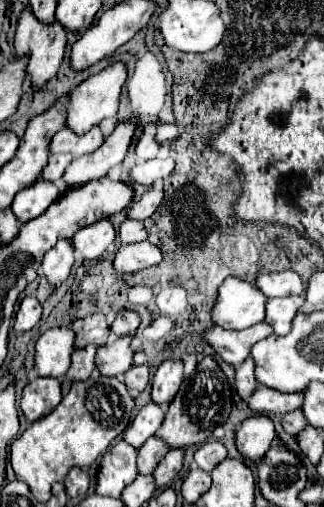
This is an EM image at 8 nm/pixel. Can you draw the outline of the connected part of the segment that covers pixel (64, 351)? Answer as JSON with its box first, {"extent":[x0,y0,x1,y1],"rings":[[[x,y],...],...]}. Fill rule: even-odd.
{"extent":[33,328,75,378],"rings":[[[49,328],[39,336],[33,364],[39,376],[63,378],[71,364],[71,352],[75,350],[73,338],[75,334],[71,334],[69,328]]]}

